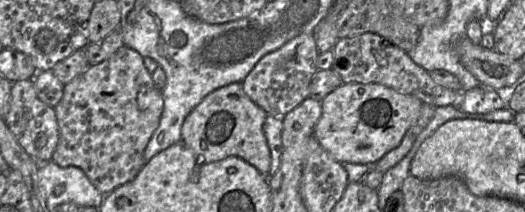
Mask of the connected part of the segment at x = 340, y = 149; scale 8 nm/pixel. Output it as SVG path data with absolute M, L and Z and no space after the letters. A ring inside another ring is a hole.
M342 83L320 102L321 116L314 128L318 144L336 161L374 165L386 153L396 148L410 127L418 120L423 102L411 94L400 93L378 83Z

